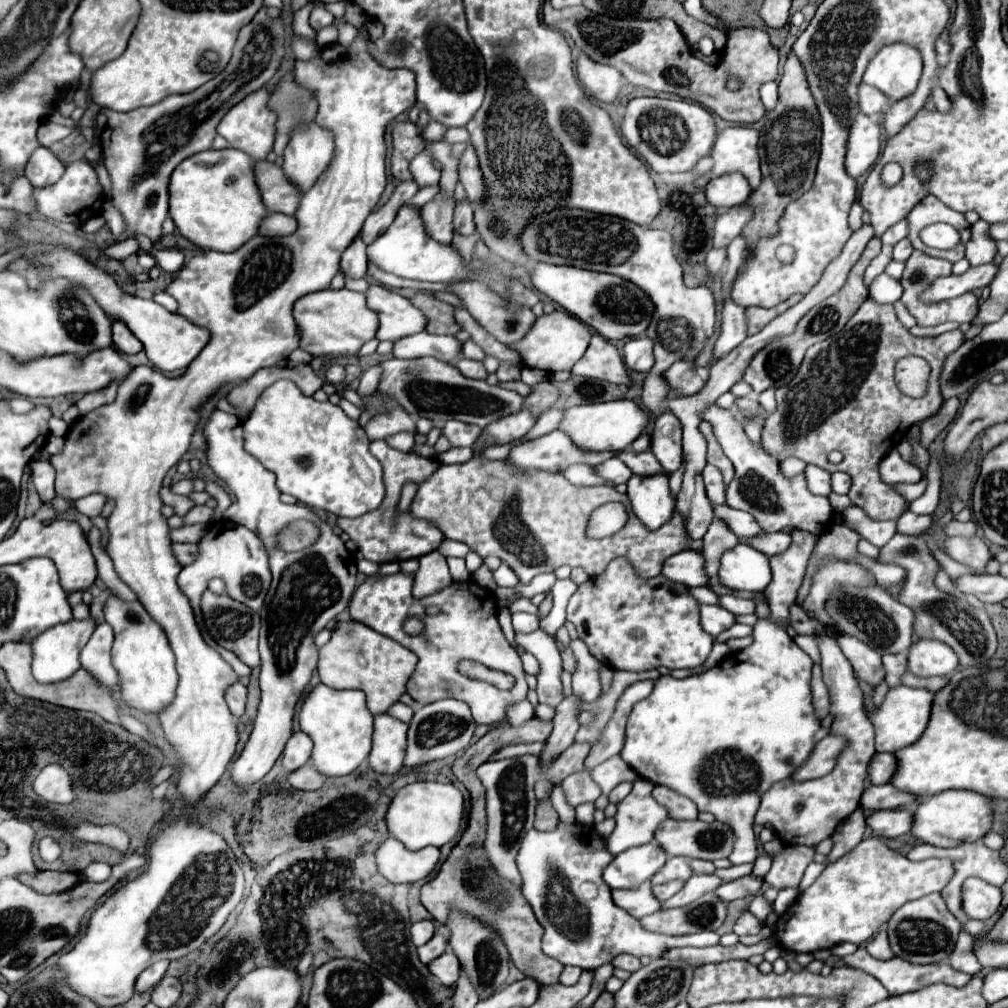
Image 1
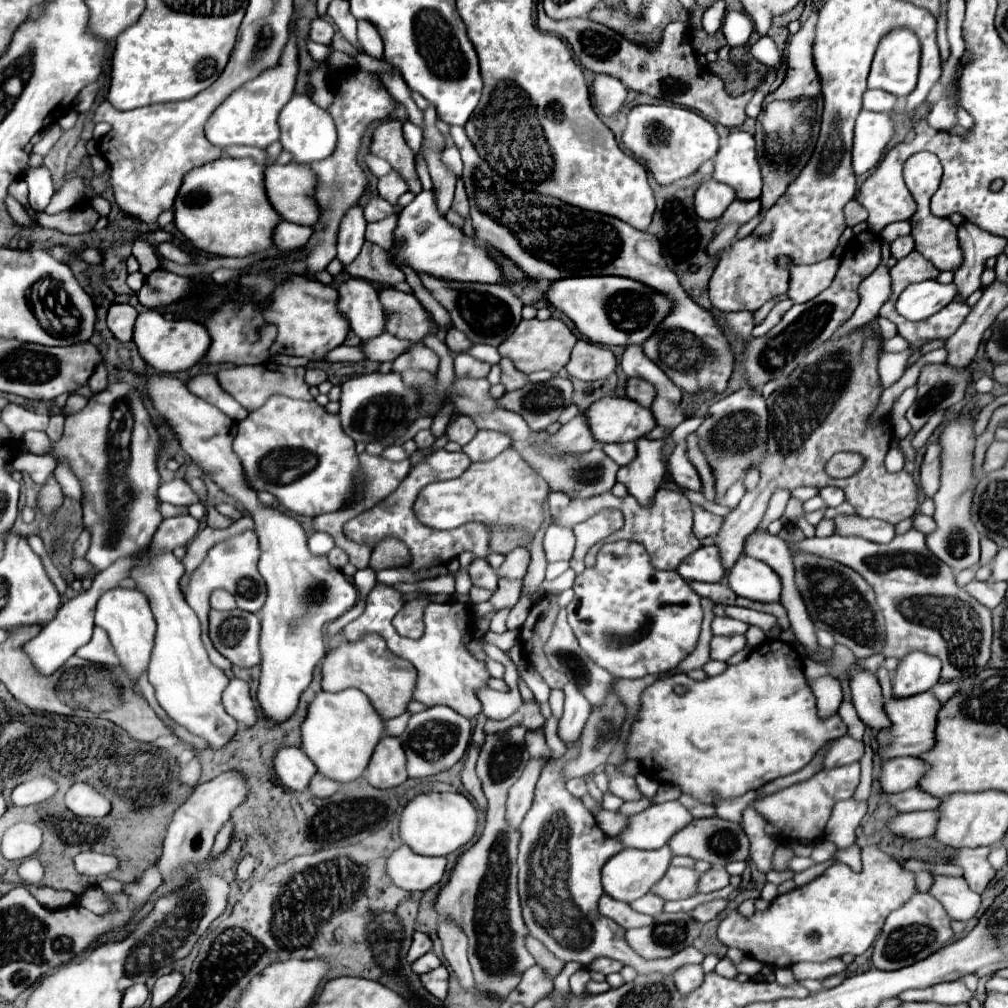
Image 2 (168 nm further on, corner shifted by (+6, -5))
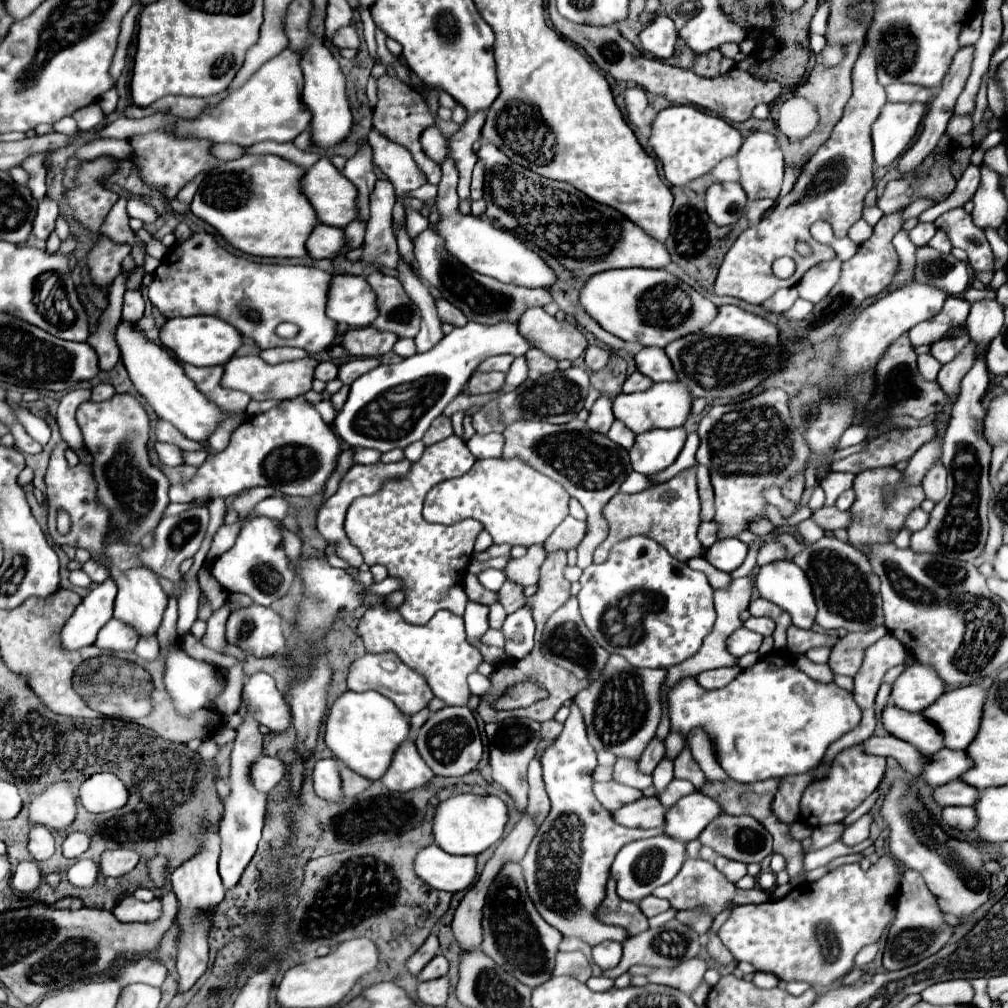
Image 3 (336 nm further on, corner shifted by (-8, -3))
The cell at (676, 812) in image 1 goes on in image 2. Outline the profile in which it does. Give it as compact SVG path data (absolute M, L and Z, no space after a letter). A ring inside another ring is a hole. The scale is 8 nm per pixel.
M611 765L607 767L607 773L609 773L609 789L611 789L613 795L621 797L623 801L639 801L639 799L645 797L645 795L639 793L633 777L617 773Z

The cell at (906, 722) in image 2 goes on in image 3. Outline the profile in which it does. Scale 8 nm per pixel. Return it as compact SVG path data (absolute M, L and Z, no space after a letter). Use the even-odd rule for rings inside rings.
M967 685L943 693L935 705L923 711L923 715L943 731L945 747L967 749L979 731L985 701L987 689Z

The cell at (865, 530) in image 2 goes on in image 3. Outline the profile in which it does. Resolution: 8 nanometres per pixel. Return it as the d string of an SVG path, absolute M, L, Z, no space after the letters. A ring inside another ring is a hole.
M821 507L811 515L811 519L819 527L823 527L825 531L831 531L831 529L839 529L839 527L847 529L849 521L851 521L851 515L847 511L839 511L837 507Z

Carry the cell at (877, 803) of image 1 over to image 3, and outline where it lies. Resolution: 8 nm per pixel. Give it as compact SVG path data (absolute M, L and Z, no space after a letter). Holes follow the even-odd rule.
M961 779L935 789L935 801L943 807L947 807L947 805L975 805L977 799L979 799L979 789L967 785Z

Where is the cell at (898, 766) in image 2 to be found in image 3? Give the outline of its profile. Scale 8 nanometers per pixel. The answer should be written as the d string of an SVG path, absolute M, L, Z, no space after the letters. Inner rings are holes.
M941 749L937 753L933 753L929 757L929 761L925 763L925 769L921 773L921 777L933 785L945 785L947 781L955 781L961 779L961 775L965 771L969 771L973 767L973 761L967 757L965 751L957 751L957 749Z

